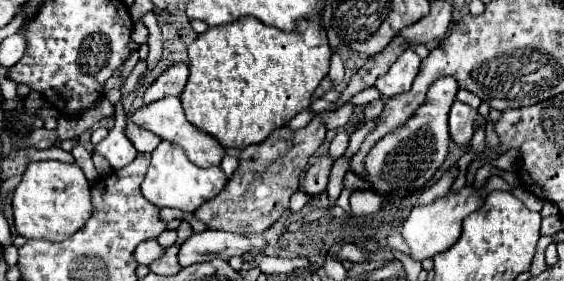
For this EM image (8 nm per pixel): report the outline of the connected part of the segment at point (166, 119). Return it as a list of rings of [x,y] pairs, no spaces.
[[[164,97],[160,101],[154,101],[150,105],[144,105],[142,109],[138,109],[132,117],[128,117],[128,121],[148,129],[148,131],[154,131],[158,137],[162,139],[168,139],[176,145],[180,145],[188,159],[198,165],[198,167],[220,167],[222,163],[222,157],[224,157],[224,147],[208,133],[200,131],[198,127],[194,127],[186,117],[184,117],[184,109],[182,109],[182,103],[178,97]]]

